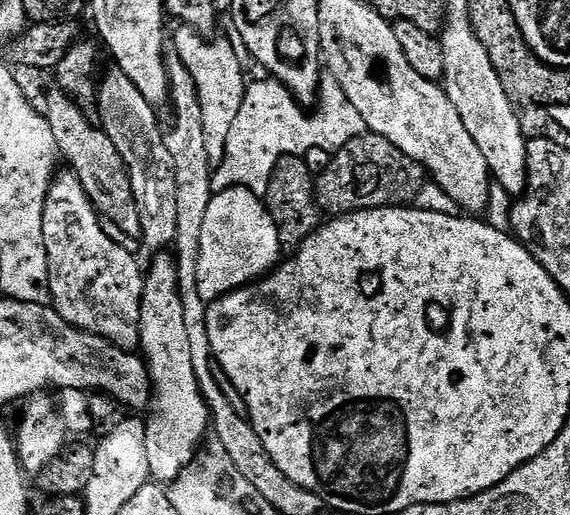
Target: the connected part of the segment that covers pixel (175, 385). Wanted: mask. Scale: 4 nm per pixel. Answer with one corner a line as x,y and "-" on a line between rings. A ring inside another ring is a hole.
168,251
155,254
152,266
146,269
144,297
141,299
139,348
154,382
154,400
150,406
152,418
144,430
147,456
152,475
165,473
173,479
187,467
198,453
196,444
210,429
208,402
200,392
194,363
190,355
190,339
186,339
184,307
180,298
180,267

